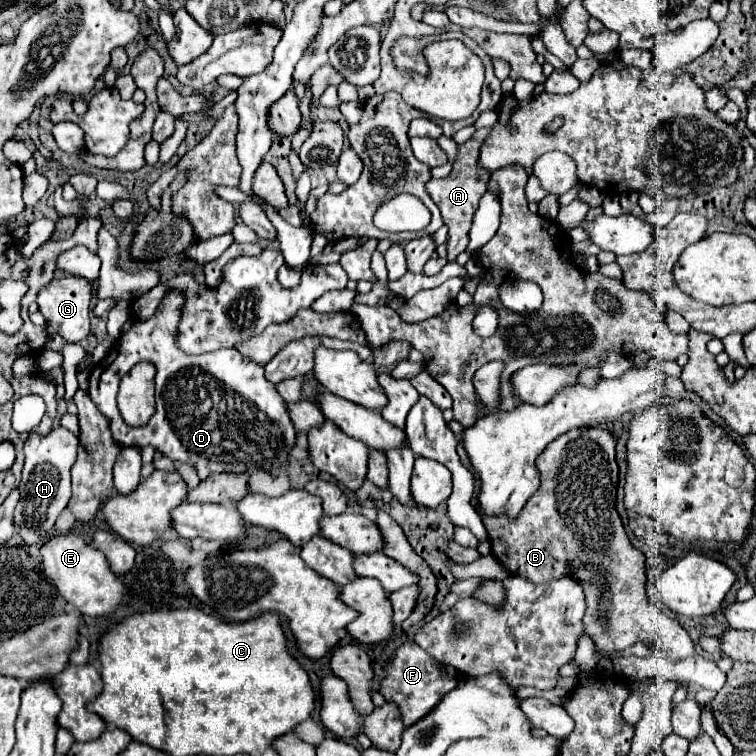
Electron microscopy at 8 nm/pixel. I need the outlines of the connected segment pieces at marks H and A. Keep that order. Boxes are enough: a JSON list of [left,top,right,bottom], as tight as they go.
[[15,428,79,544],[427,128,489,260]]

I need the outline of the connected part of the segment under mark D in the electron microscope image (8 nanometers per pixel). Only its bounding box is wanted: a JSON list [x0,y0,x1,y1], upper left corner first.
[89,290,295,478]

